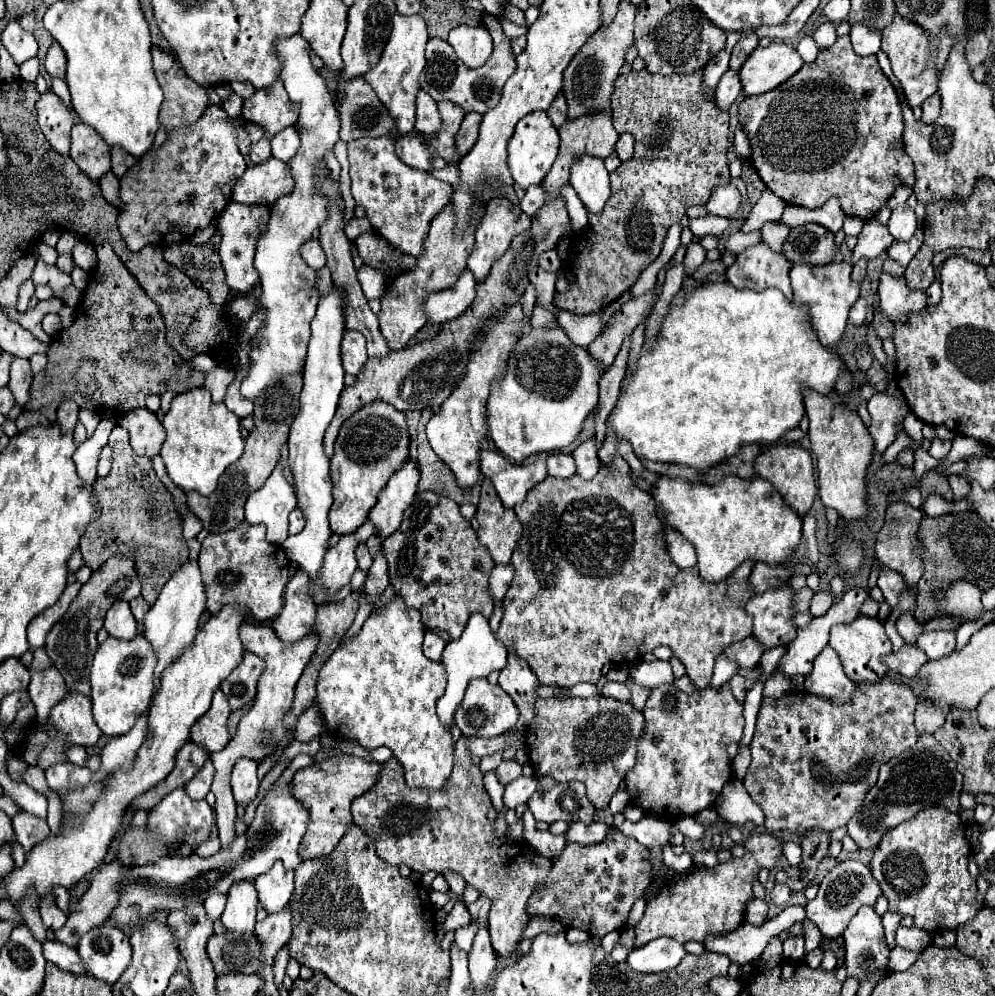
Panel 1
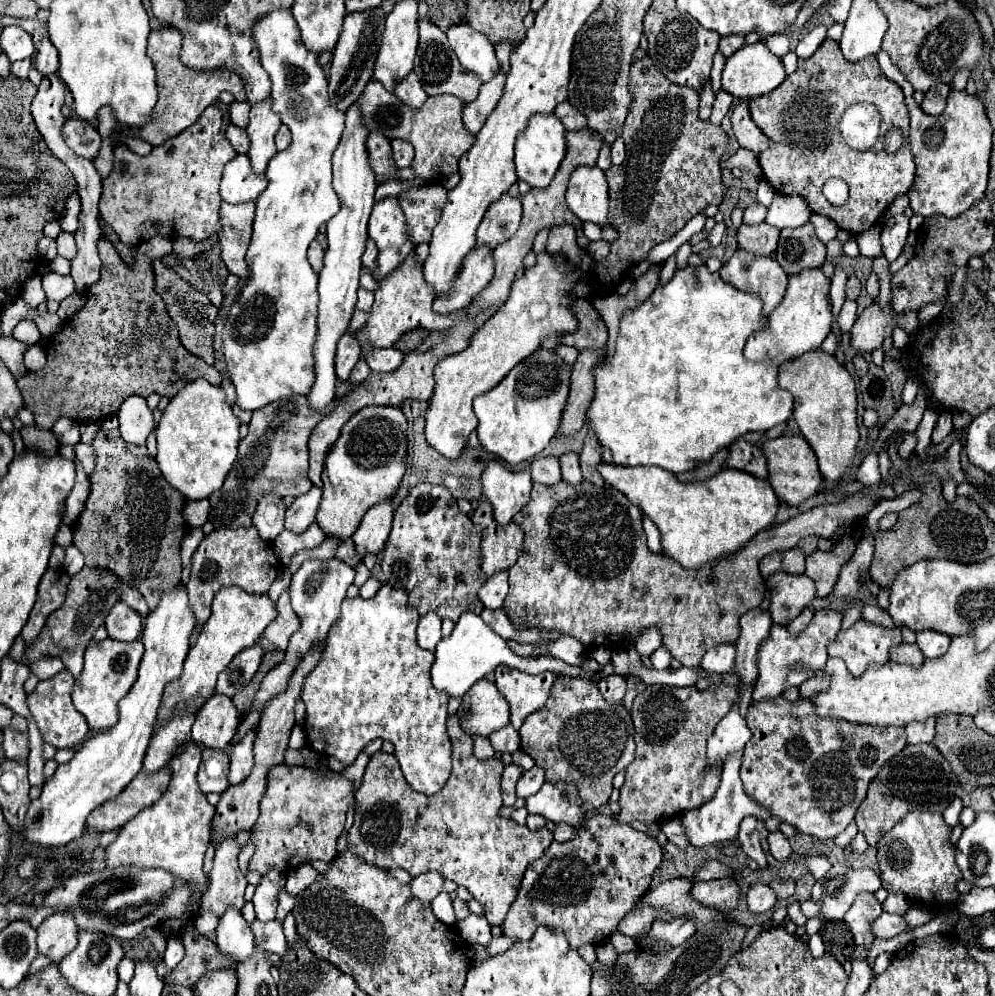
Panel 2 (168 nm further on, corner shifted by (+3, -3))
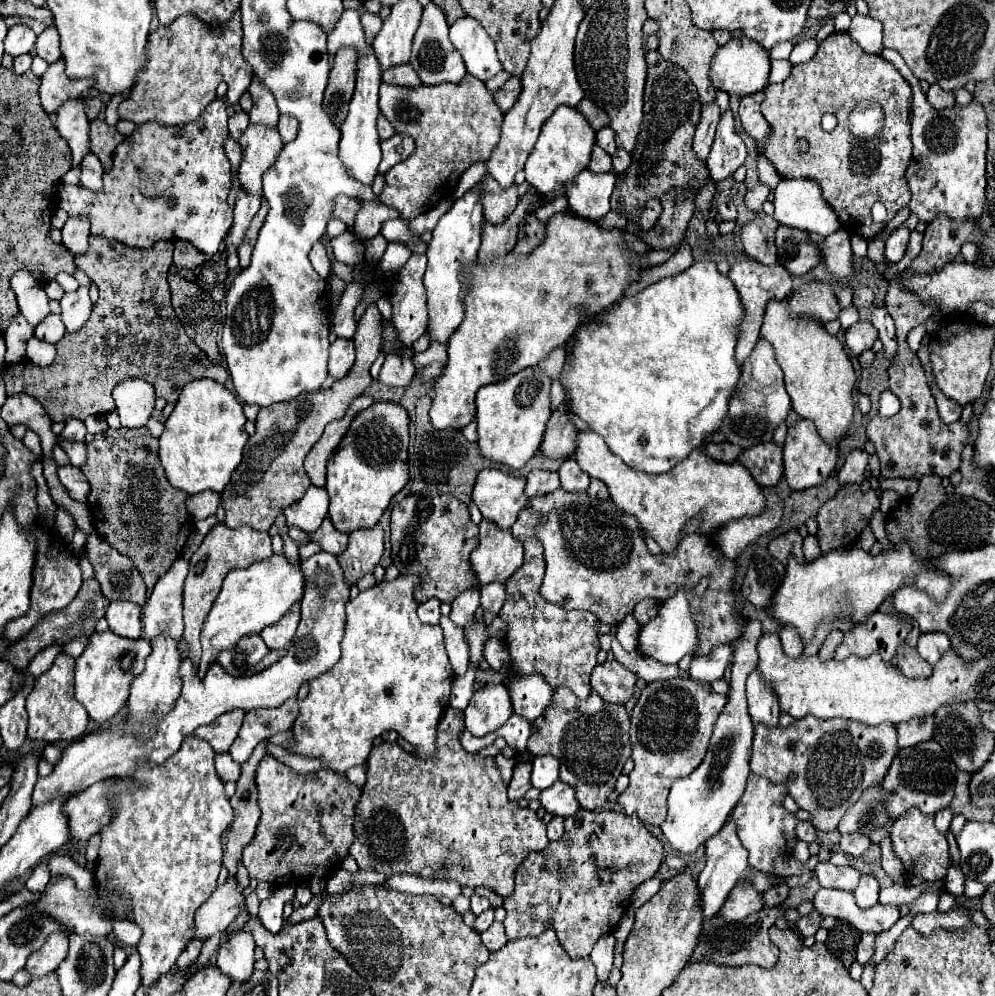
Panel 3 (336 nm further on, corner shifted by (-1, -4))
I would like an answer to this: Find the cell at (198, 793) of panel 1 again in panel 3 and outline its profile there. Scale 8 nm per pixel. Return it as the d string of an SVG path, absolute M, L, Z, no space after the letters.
M217 754L215 756L215 768L217 768L217 774L221 776L223 782L227 782L227 780L237 782L241 766L229 754Z

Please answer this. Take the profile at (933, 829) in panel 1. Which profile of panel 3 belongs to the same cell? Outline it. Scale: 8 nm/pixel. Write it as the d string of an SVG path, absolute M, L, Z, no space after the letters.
M911 808L907 812L903 812L893 824L891 824L891 842L895 848L895 854L901 858L905 870L913 872L913 874L921 874L925 880L943 880L947 876L947 870L951 866L951 858L949 858L949 848L947 848L947 840L945 834L941 834L935 828L935 820L933 814L923 814L917 808Z

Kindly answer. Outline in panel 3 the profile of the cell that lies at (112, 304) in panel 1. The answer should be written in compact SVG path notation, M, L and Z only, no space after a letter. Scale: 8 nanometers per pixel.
M89 238L89 250L75 256L75 266L83 270L93 284L99 288L99 300L93 306L91 318L85 322L85 326L77 332L67 332L55 346L57 356L55 360L41 368L35 366L29 360L21 360L17 364L7 364L1 372L7 396L11 394L31 394L35 400L41 402L41 406L47 410L49 418L53 422L65 422L69 418L85 420L91 414L107 414L111 412L113 398L111 390L117 382L125 378L145 378L149 384L153 384L155 394L165 398L167 402L177 402L183 386L197 378L211 378L219 384L227 382L227 370L219 364L209 362L205 352L201 352L191 338L185 334L183 324L177 320L173 308L171 308L171 292L167 284L167 272L173 262L173 242L161 240L155 242L151 248L129 248L117 240L107 238Z

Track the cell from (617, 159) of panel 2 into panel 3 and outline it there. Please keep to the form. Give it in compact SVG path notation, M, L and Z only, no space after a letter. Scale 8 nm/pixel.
M617 148L617 152L613 154L613 172L621 174L621 172L625 172L629 168L629 164L631 164L631 156L625 150Z

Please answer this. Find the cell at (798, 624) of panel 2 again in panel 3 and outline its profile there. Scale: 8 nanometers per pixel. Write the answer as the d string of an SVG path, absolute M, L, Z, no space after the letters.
M781 628L781 630L779 630L779 638L781 638L783 652L785 652L789 658L799 658L799 656L801 656L801 652L803 652L803 642L801 642L797 630L793 630L793 628Z

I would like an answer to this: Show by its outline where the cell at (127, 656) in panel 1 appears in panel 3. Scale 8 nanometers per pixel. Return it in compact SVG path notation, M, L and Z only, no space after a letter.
M111 630L95 632L89 638L85 652L77 658L75 668L75 698L87 708L89 718L103 724L111 720L127 702L131 682L145 670L145 658L151 654L151 642L145 638L129 640Z

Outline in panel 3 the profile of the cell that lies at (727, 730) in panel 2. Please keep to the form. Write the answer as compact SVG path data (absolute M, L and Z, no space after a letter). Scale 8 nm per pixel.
M747 622L743 636L735 642L735 656L731 666L731 690L727 696L727 704L721 710L713 734L711 744L703 762L687 776L673 782L669 798L667 798L667 816L659 826L669 844L677 852L695 852L701 844L705 844L711 836L715 836L723 824L727 822L729 812L739 802L745 792L747 776L749 776L749 758L751 758L751 742L753 742L753 722L747 712L745 698L745 680L757 668L757 640L761 638L761 624Z

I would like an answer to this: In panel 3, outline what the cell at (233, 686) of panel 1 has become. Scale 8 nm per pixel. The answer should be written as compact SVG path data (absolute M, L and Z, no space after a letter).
M247 634L243 636L237 646L233 646L231 650L223 650L217 658L217 662L233 676L241 676L247 674L249 668L253 664L257 664L265 654L267 654L267 646L261 640L259 634Z

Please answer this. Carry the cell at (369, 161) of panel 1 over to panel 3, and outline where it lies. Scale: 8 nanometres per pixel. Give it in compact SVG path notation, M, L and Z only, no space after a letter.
M379 114L379 116L377 116L377 130L379 130L379 138L381 138L381 140L391 138L391 136L395 134L395 130L393 130L391 122L389 122L383 114Z

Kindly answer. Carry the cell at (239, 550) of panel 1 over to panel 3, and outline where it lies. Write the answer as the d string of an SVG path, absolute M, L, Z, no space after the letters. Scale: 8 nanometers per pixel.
M217 524L215 528L209 530L209 534L205 536L205 540L201 542L201 546L195 550L195 554L191 556L189 564L189 574L185 578L185 586L183 586L183 620L185 620L185 632L183 638L189 646L189 658L195 666L195 672L199 668L199 658L201 658L201 642L199 642L199 634L203 630L203 622L221 590L223 578L227 576L229 570L233 568L247 568L257 560L265 560L273 554L271 550L271 536L269 532L259 532L253 530L249 526L241 526L241 528L227 528L225 524Z

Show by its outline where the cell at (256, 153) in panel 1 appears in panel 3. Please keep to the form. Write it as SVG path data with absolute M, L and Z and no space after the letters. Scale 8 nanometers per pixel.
M241 110L241 112L235 112L231 118L229 118L229 134L233 134L235 140L239 140L239 136L245 132L249 124L249 118L247 114Z

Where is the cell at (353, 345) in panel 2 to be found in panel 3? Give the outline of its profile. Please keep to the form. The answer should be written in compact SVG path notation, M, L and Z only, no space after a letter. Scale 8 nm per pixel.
M337 338L329 348L329 374L343 378L355 362L355 344L347 338Z

